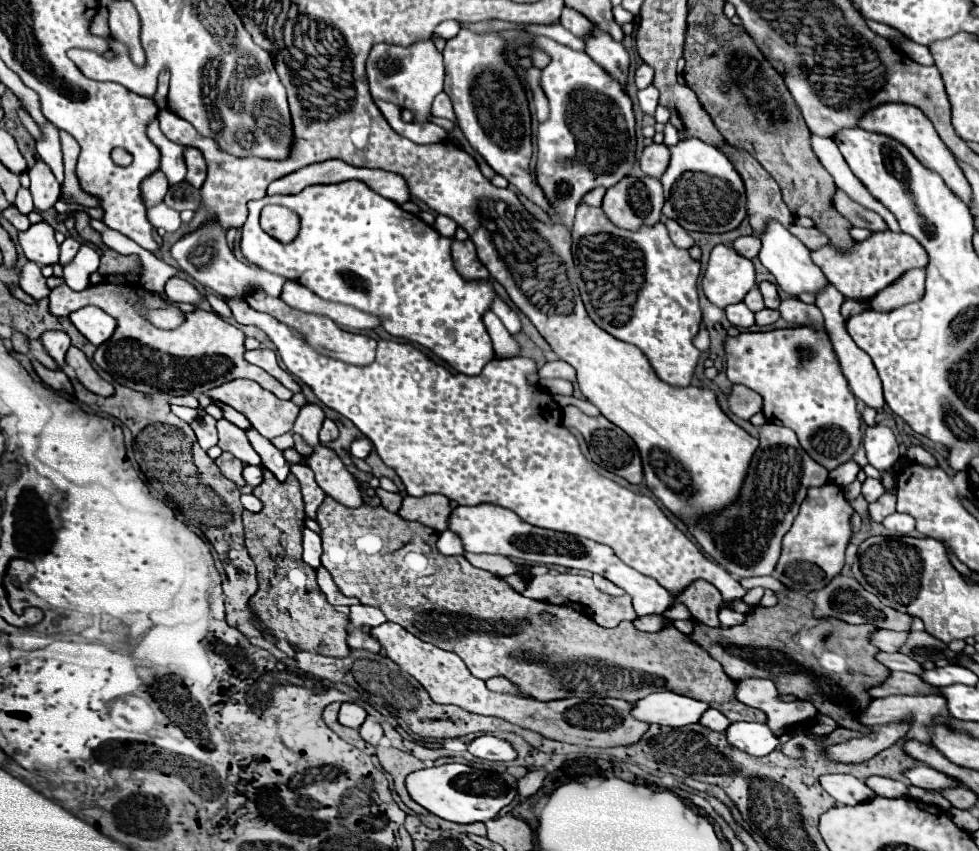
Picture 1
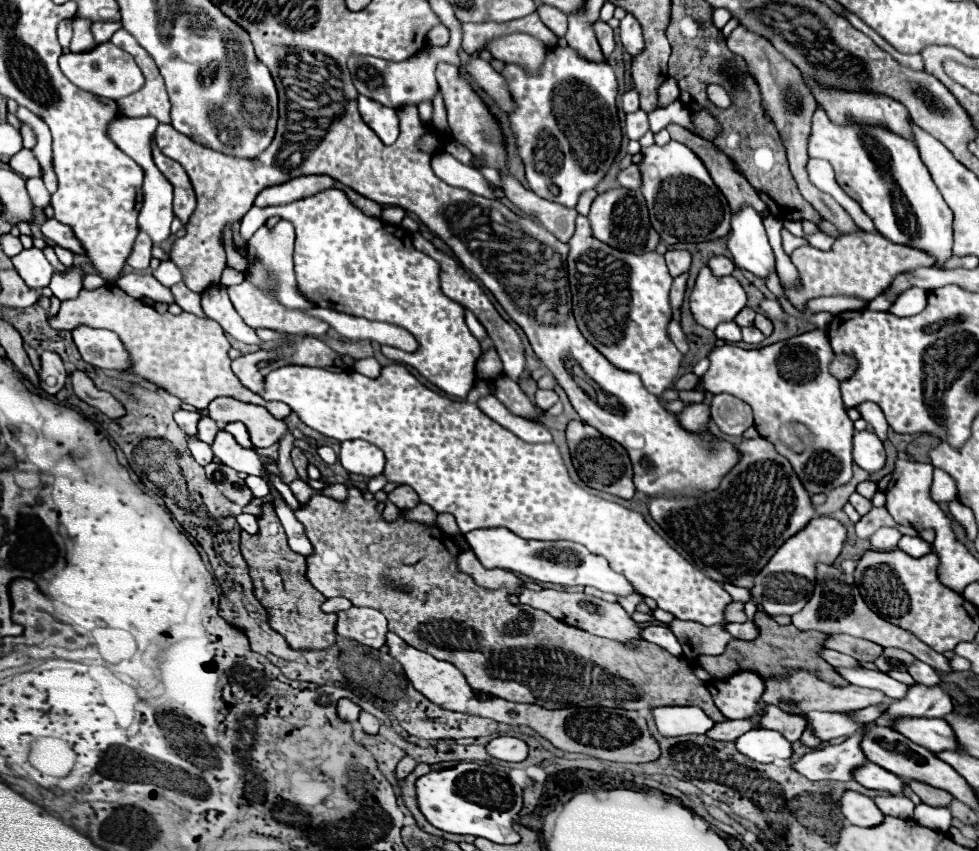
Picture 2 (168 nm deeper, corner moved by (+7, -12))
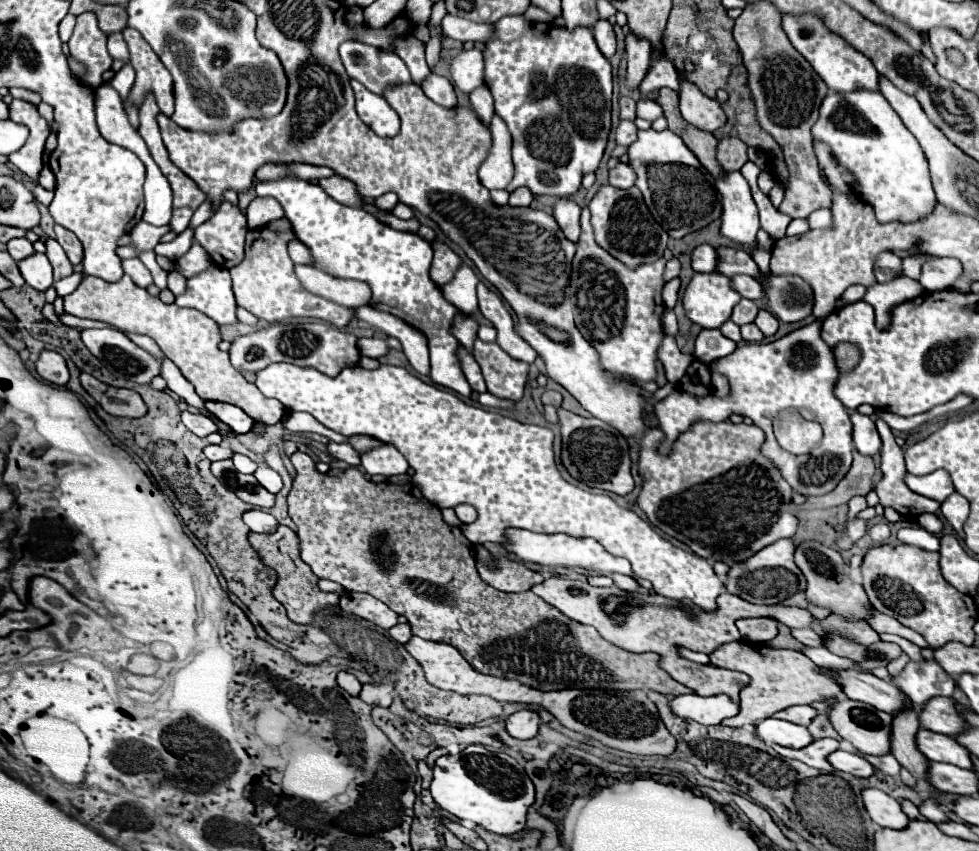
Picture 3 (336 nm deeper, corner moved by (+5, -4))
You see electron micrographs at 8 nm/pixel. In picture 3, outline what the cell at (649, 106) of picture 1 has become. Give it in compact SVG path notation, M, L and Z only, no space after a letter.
M622 120L620 126L616 128L616 144L618 146L630 146L636 140L636 124L630 120Z

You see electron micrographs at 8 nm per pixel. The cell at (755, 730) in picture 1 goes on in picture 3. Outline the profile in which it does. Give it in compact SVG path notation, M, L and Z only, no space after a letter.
M766 718L756 726L756 736L766 744L782 744L788 748L804 748L814 742L806 726L790 724L786 720Z

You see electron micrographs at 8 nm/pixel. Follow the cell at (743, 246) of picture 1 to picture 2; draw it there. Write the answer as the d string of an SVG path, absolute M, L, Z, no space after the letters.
M712 256L710 260L708 260L708 266L712 268L712 272L716 274L716 276L728 276L728 274L732 274L734 272L734 262L730 260L730 258L726 258L726 256Z

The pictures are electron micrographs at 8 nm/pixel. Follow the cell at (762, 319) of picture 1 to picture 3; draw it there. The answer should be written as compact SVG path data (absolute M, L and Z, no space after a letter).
M746 324L746 326L742 326L742 338L744 338L746 342L760 342L764 336L762 336L762 332L758 330L756 324Z

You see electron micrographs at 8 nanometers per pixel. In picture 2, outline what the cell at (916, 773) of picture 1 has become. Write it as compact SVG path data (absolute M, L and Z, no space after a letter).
M866 762L864 766L860 766L860 770L854 772L854 780L866 788L884 790L890 794L902 794L906 788L906 782L900 776L896 776L892 772L884 772L882 768L878 768L872 762Z

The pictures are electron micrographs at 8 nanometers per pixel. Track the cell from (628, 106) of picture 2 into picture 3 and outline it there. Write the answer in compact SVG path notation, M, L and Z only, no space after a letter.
M620 98L620 120L636 118L636 102L632 98Z

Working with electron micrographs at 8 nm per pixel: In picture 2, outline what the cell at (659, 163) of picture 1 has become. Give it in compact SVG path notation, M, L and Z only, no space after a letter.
M630 164L628 168L624 168L618 174L618 182L628 188L628 190L638 190L642 186L642 174L640 174L640 166L638 164Z

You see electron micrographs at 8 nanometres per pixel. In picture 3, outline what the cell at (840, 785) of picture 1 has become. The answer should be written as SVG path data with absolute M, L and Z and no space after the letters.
M866 788L862 792L864 806L870 814L870 818L882 826L882 828L894 828L894 830L904 830L910 822L910 818L902 812L902 806L896 798L888 796L886 792L878 788Z

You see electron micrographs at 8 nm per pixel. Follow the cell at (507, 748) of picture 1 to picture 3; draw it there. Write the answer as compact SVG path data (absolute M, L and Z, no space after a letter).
M518 710L506 720L506 730L514 738L534 738L538 734L540 716L536 710Z

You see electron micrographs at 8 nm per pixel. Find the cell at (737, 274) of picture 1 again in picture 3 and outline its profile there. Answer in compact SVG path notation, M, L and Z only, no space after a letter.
M710 272L694 274L684 292L682 306L694 324L712 330L720 328L730 318L738 300L738 294L730 288L730 278Z

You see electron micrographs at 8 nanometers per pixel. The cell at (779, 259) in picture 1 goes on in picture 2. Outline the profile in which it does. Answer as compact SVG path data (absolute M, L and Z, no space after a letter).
M748 206L738 214L732 214L728 248L738 268L748 270L762 280L776 272L776 256L768 242L762 218Z

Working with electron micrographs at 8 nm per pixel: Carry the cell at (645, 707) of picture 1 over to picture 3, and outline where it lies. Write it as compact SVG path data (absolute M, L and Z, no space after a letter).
M682 694L682 696L676 696L670 702L670 706L676 716L696 720L704 726L720 724L724 718L730 718L740 712L740 704L726 694L716 694L706 698L696 694Z

